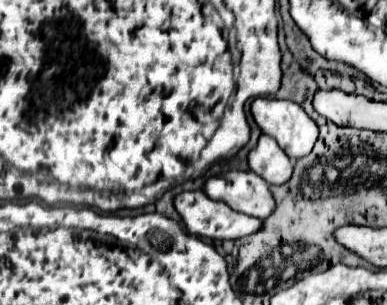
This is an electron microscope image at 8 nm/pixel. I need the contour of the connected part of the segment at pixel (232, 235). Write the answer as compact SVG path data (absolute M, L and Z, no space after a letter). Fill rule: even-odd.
M204 191L180 193L180 195L174 199L174 207L176 207L176 211L180 213L180 217L184 219L186 229L188 229L192 235L198 235L198 237L218 239L218 241L224 241L224 239L234 241L234 239L242 239L242 237L254 235L254 233L258 233L258 231L262 229L262 221L260 221L260 219L250 217L250 215L244 215L244 213L238 213L238 211L230 209L226 203L210 199Z

